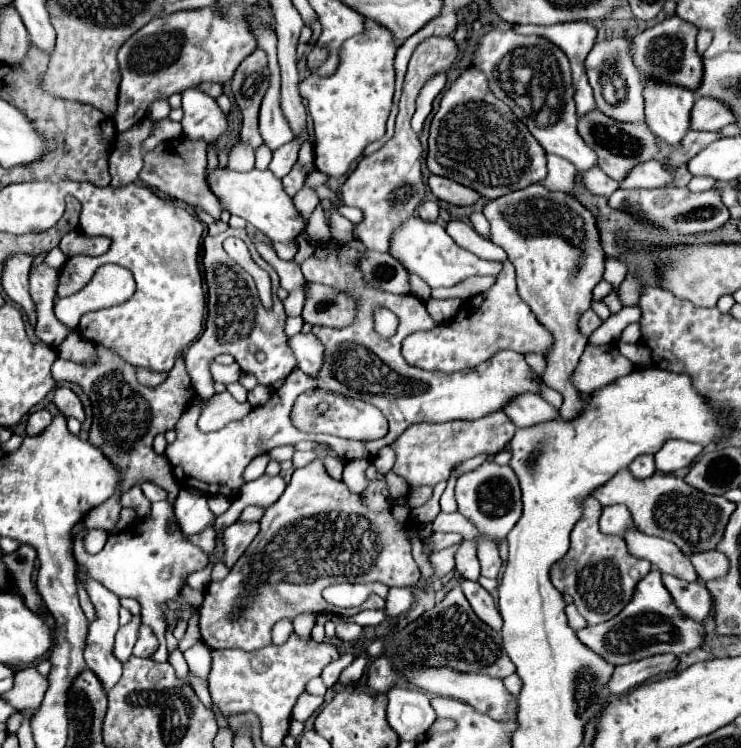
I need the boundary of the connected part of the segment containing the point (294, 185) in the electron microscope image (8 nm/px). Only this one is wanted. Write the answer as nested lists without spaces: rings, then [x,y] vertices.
[[[296,164],[296,166],[292,168],[292,172],[282,180],[282,182],[284,182],[284,190],[286,190],[290,196],[294,196],[294,194],[304,186],[304,178],[306,178],[304,170]]]

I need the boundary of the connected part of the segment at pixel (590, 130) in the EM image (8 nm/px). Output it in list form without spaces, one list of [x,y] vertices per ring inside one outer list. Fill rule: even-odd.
[[[592,110],[590,114],[584,114],[578,120],[578,134],[582,136],[582,140],[586,144],[590,144],[590,148],[598,154],[598,162],[596,166],[606,172],[610,178],[614,180],[622,180],[632,166],[652,160],[658,152],[656,146],[656,138],[654,134],[648,130],[646,124],[626,124],[626,122],[616,122],[608,116],[604,116],[598,110]]]

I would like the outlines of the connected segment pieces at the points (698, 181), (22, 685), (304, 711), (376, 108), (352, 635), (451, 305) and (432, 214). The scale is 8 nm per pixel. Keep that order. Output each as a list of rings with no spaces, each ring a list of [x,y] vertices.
[[[696,176],[696,178],[692,178],[690,180],[690,184],[688,184],[688,190],[690,192],[704,192],[704,190],[710,190],[710,188],[714,188],[716,186],[716,180],[712,180],[712,178],[700,178],[700,176]]]
[[[28,666],[16,672],[14,686],[3,695],[3,698],[16,710],[38,708],[42,704],[46,688],[48,688],[48,678],[40,676],[34,666]]]
[[[304,692],[298,698],[298,702],[296,702],[294,710],[292,710],[292,718],[298,720],[298,722],[306,722],[322,704],[324,704],[324,698],[322,696],[314,696],[314,694]]]
[[[366,20],[366,30],[340,48],[340,64],[332,76],[310,76],[298,84],[302,98],[310,102],[316,138],[314,166],[330,178],[347,173],[364,148],[384,136],[394,94],[394,56],[392,32],[374,20]]]
[[[332,616],[332,622],[336,624],[336,638],[340,638],[344,642],[354,642],[364,632],[362,626],[358,626],[354,622],[342,622],[338,616]]]
[[[429,298],[425,304],[427,304],[428,313],[436,322],[444,322],[444,320],[450,320],[456,314],[456,310],[460,310],[462,300],[458,298],[444,300]]]
[[[426,200],[426,202],[422,202],[420,206],[418,206],[418,216],[422,218],[422,220],[436,220],[438,218],[438,204],[436,202],[432,202],[432,200]]]

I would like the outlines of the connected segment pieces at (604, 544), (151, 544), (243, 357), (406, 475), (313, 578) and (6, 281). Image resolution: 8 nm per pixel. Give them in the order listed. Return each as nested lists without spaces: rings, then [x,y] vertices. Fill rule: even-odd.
[[[588,498],[584,502],[584,514],[572,530],[572,544],[568,554],[562,560],[558,560],[550,570],[552,584],[562,594],[570,594],[574,598],[574,606],[588,624],[600,624],[620,614],[622,608],[630,602],[636,584],[652,570],[650,562],[634,558],[626,550],[626,542],[622,538],[600,532],[600,514],[602,506],[594,498]]]
[[[154,502],[151,504],[148,518],[136,520],[122,532],[108,536],[108,542],[100,554],[90,556],[84,552],[82,538],[86,530],[74,542],[74,556],[90,578],[98,580],[118,596],[128,596],[140,602],[141,623],[150,626],[159,640],[159,647],[152,656],[152,660],[157,662],[168,660],[166,622],[160,608],[166,606],[166,602],[170,600],[178,600],[188,576],[206,568],[208,564],[208,554],[196,544],[192,544],[172,520],[174,520],[172,506],[168,502]]]
[[[228,228],[226,232],[222,232],[218,236],[204,238],[202,264],[204,264],[204,274],[206,274],[206,284],[208,284],[208,318],[206,318],[206,328],[204,328],[202,336],[188,348],[186,356],[184,356],[186,370],[192,378],[192,386],[194,386],[196,394],[202,399],[209,399],[216,394],[209,367],[210,362],[218,354],[232,354],[234,360],[238,362],[238,366],[242,368],[242,372],[254,374],[258,384],[274,386],[278,380],[286,380],[292,374],[292,370],[296,368],[296,360],[294,360],[290,348],[286,346],[286,334],[284,334],[286,314],[284,314],[284,306],[282,306],[280,298],[276,296],[280,282],[278,282],[278,274],[274,272],[274,268],[266,260],[262,260],[262,256],[256,252],[254,242],[246,234],[246,230],[236,230],[236,228]],[[228,236],[242,238],[252,248],[254,262],[270,274],[272,292],[274,292],[270,310],[262,306],[252,276],[246,270],[242,270],[224,252],[222,242]]]
[[[498,410],[494,414],[488,414],[478,420],[452,420],[442,424],[416,424],[410,426],[400,438],[392,442],[396,452],[396,462],[392,472],[408,482],[410,488],[420,486],[436,486],[438,482],[444,482],[450,478],[450,472],[456,464],[474,458],[478,454],[494,456],[510,442],[514,436],[516,426],[510,422],[510,418]]]
[[[316,458],[314,462],[306,464],[304,468],[296,468],[294,474],[292,474],[292,480],[286,488],[286,492],[280,496],[278,502],[274,502],[270,508],[266,508],[264,516],[260,518],[260,532],[256,534],[256,538],[252,540],[252,544],[248,546],[248,550],[238,558],[238,562],[232,566],[230,574],[220,580],[220,582],[210,582],[206,586],[206,592],[204,592],[204,602],[200,606],[200,636],[204,640],[204,644],[208,648],[242,648],[246,652],[252,652],[252,650],[258,650],[260,646],[268,646],[272,640],[270,640],[270,630],[272,626],[280,620],[280,618],[294,618],[296,614],[300,612],[312,612],[312,614],[324,614],[324,610],[328,610],[328,614],[342,614],[342,616],[354,616],[356,612],[363,610],[382,610],[385,607],[385,600],[378,595],[372,595],[366,604],[362,604],[359,607],[345,609],[338,608],[338,606],[332,606],[328,604],[324,598],[322,598],[322,590],[330,584],[336,584],[336,582],[384,582],[388,586],[414,586],[420,582],[420,570],[412,558],[412,550],[410,550],[410,540],[404,536],[404,530],[402,526],[396,524],[396,520],[392,518],[390,512],[382,512],[382,514],[376,514],[376,512],[370,512],[366,506],[362,506],[360,502],[360,496],[358,494],[352,494],[344,482],[336,482],[332,480],[326,470],[324,470],[324,464],[320,458]]]
[[[16,254],[16,256],[8,258],[6,264],[4,264],[2,288],[16,304],[22,306],[24,314],[28,316],[30,326],[34,326],[36,310],[34,310],[34,300],[30,298],[30,286],[28,286],[30,266],[32,266],[32,256]]]

